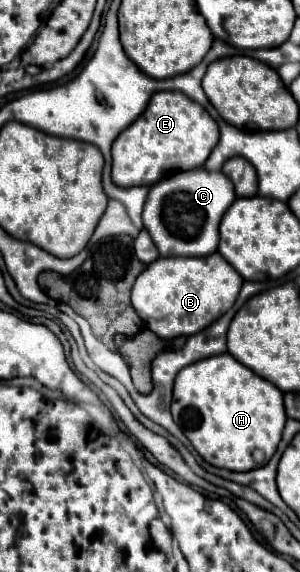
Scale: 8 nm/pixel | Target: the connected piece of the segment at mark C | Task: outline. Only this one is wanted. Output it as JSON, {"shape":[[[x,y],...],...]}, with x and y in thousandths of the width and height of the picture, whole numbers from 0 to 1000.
{"shape":[[[680,292],[580,302],[500,327],[480,355],[480,400],[507,411],[533,449],[680,449],[720,439],[727,393],[747,369],[787,348],[773,316],[733,299],[687,299]]]}

